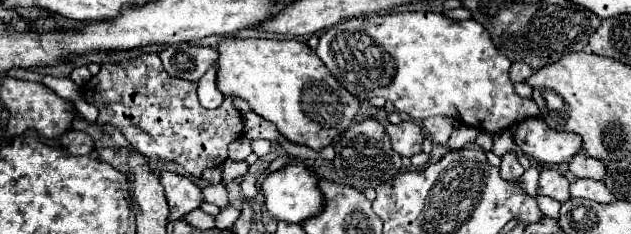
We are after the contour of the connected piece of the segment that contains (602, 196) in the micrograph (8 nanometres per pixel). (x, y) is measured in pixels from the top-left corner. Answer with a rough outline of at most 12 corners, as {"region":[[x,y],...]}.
{"region":[[577,179],[571,183],[571,197],[597,203],[613,203],[613,193],[603,181]]}

